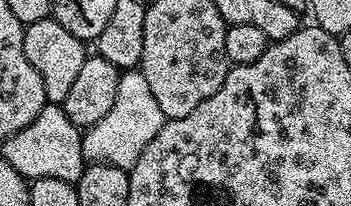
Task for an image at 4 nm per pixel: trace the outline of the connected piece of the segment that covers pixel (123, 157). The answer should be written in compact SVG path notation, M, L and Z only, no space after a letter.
M141 69L119 73L116 100L112 100L112 108L108 108L108 113L96 120L96 124L85 127L82 134L83 159L87 163L112 164L128 172L136 160L140 160L140 152L152 144L152 136L160 132L167 120L164 112L160 112L160 104L156 104L156 96L152 96L152 88L148 88L148 80L144 80Z

